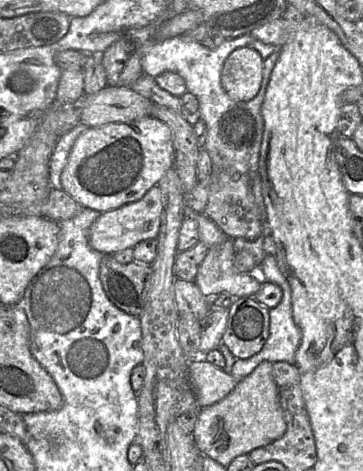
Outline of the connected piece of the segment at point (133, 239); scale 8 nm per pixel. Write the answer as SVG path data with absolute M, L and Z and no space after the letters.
M157 185L151 187L138 201L100 213L89 229L89 245L102 254L111 254L133 248L146 239L156 239L161 224L162 202Z

